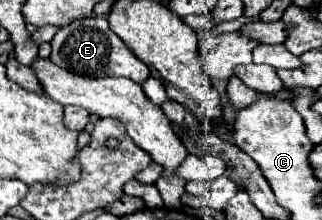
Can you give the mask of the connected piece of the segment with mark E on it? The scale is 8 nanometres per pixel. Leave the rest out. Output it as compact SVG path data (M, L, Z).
M87 17L77 19L65 27L61 27L51 39L51 61L59 67L65 67L73 73L81 73L85 77L127 77L135 83L143 83L149 77L149 69L141 63L131 49L109 29L109 21L105 17Z

